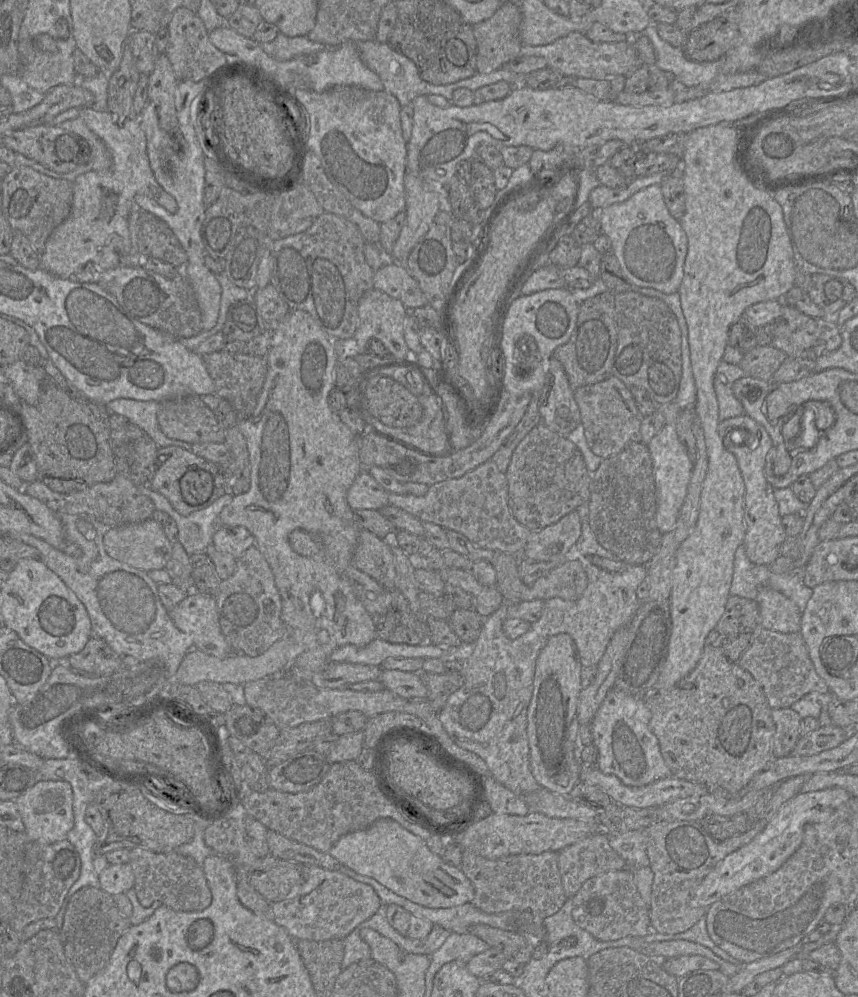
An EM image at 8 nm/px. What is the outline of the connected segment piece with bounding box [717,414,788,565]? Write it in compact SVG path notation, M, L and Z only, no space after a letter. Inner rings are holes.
M746 414L720 421L718 423L717 431L724 447L735 456L745 487L745 537L743 544L745 546L746 554L749 560L754 564L770 565L776 559L778 554L780 554L781 546L788 538L781 523L778 503L773 493L774 488L765 475L765 464L772 447L771 438L762 425ZM733 429L745 431L746 435L741 438L742 440L745 440L745 443L733 443L729 437L729 432ZM748 437L758 437L758 445L752 447L752 445L748 444L746 440Z

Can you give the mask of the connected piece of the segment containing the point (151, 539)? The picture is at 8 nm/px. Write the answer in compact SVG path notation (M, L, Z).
M152 518L111 527L104 535L103 545L110 557L145 572L164 569L172 550L172 542Z

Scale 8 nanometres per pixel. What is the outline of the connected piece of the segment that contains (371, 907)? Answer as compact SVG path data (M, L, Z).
M302 865L302 885L298 891L298 893L290 898L286 898L280 902L270 903L271 904L271 919L274 922L283 927L288 934L293 939L304 939L310 941L324 941L324 940L331 940L331 939L341 939L344 940L359 924L369 919L374 913L379 909L382 904L381 899L375 892L375 890L368 884L358 882L347 875L336 872L336 871L329 871L320 867L316 866L309 866L309 865Z

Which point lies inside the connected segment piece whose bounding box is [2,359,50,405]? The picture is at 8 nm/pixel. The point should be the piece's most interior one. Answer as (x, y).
(26, 379)

